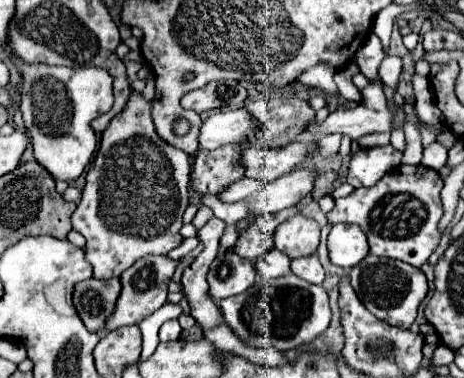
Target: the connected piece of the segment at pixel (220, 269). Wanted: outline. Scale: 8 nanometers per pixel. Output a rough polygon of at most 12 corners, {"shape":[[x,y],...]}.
{"shape":[[233,251],[211,263],[207,283],[213,299],[247,291],[255,267]]}

